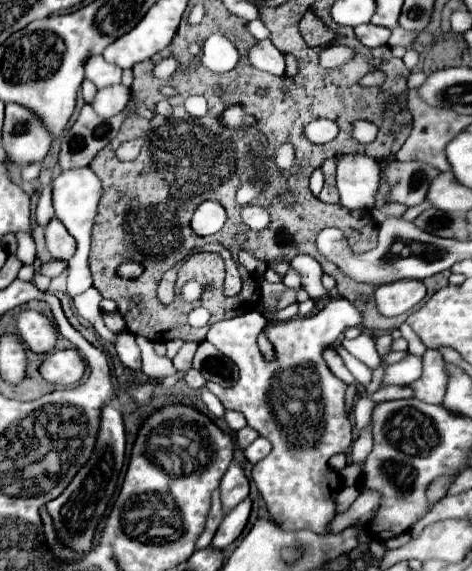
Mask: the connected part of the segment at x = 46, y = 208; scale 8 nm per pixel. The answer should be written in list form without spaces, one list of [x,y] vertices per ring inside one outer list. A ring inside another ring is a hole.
[[[47,185],[39,197],[39,203],[37,203],[37,211],[35,211],[35,221],[37,225],[45,227],[51,219],[53,219],[53,205],[51,205],[51,187]]]

